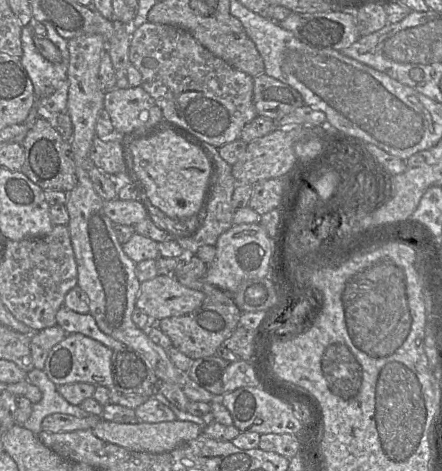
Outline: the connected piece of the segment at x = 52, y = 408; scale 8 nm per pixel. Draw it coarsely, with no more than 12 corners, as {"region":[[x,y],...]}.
{"region":[[34,368],[27,380],[42,399],[33,404],[23,427],[38,435],[45,417],[61,413],[90,414],[64,399],[44,373]]}

